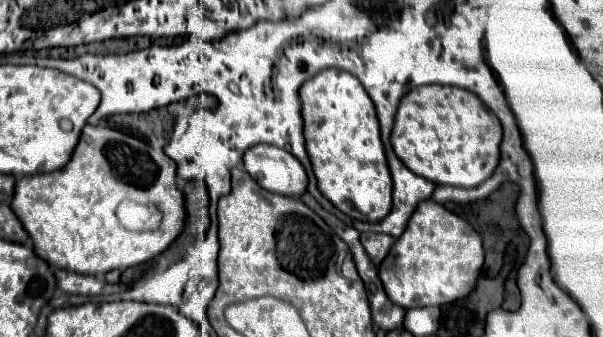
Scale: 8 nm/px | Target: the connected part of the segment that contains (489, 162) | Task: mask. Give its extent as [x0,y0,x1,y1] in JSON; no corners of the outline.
[390,86,502,188]

